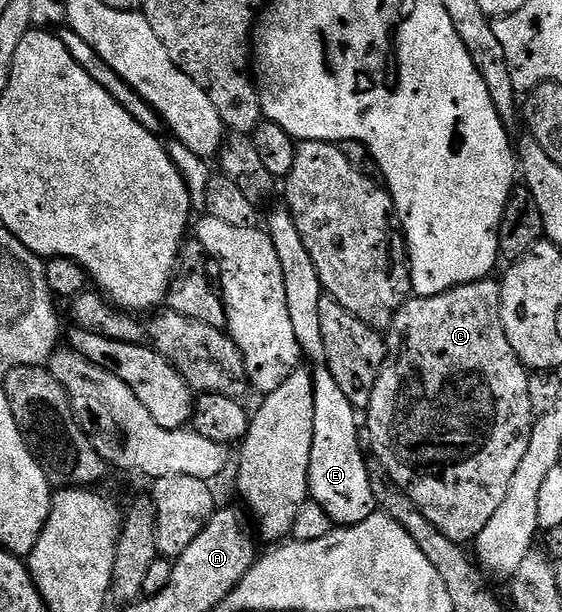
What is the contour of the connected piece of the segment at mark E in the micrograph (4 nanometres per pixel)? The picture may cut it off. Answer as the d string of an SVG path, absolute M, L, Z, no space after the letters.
M281 209L272 216L267 216L266 230L274 249L278 249L278 261L282 261L282 275L286 277L286 305L290 308L290 321L294 324L294 337L298 337L301 352L308 355L314 362L320 363L320 368L315 368L312 374L314 381L314 449L310 449L310 477L308 478L308 493L311 502L322 505L326 513L332 518L333 524L342 527L353 527L366 517L377 514L378 508L374 489L372 488L373 472L368 472L368 463L364 460L364 451L360 448L360 427L356 424L357 408L342 393L342 385L338 385L327 364L326 341L322 341L322 321L320 320L319 305L326 293L320 284L318 269L314 265L314 257L310 257L310 249L306 249L306 241L302 241L302 233L294 221L291 211Z

